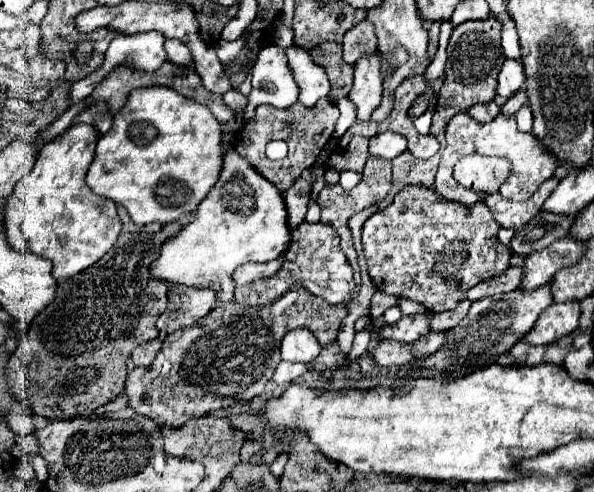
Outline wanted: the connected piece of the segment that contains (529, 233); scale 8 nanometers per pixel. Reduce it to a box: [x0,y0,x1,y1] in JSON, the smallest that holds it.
[509,212,577,256]

